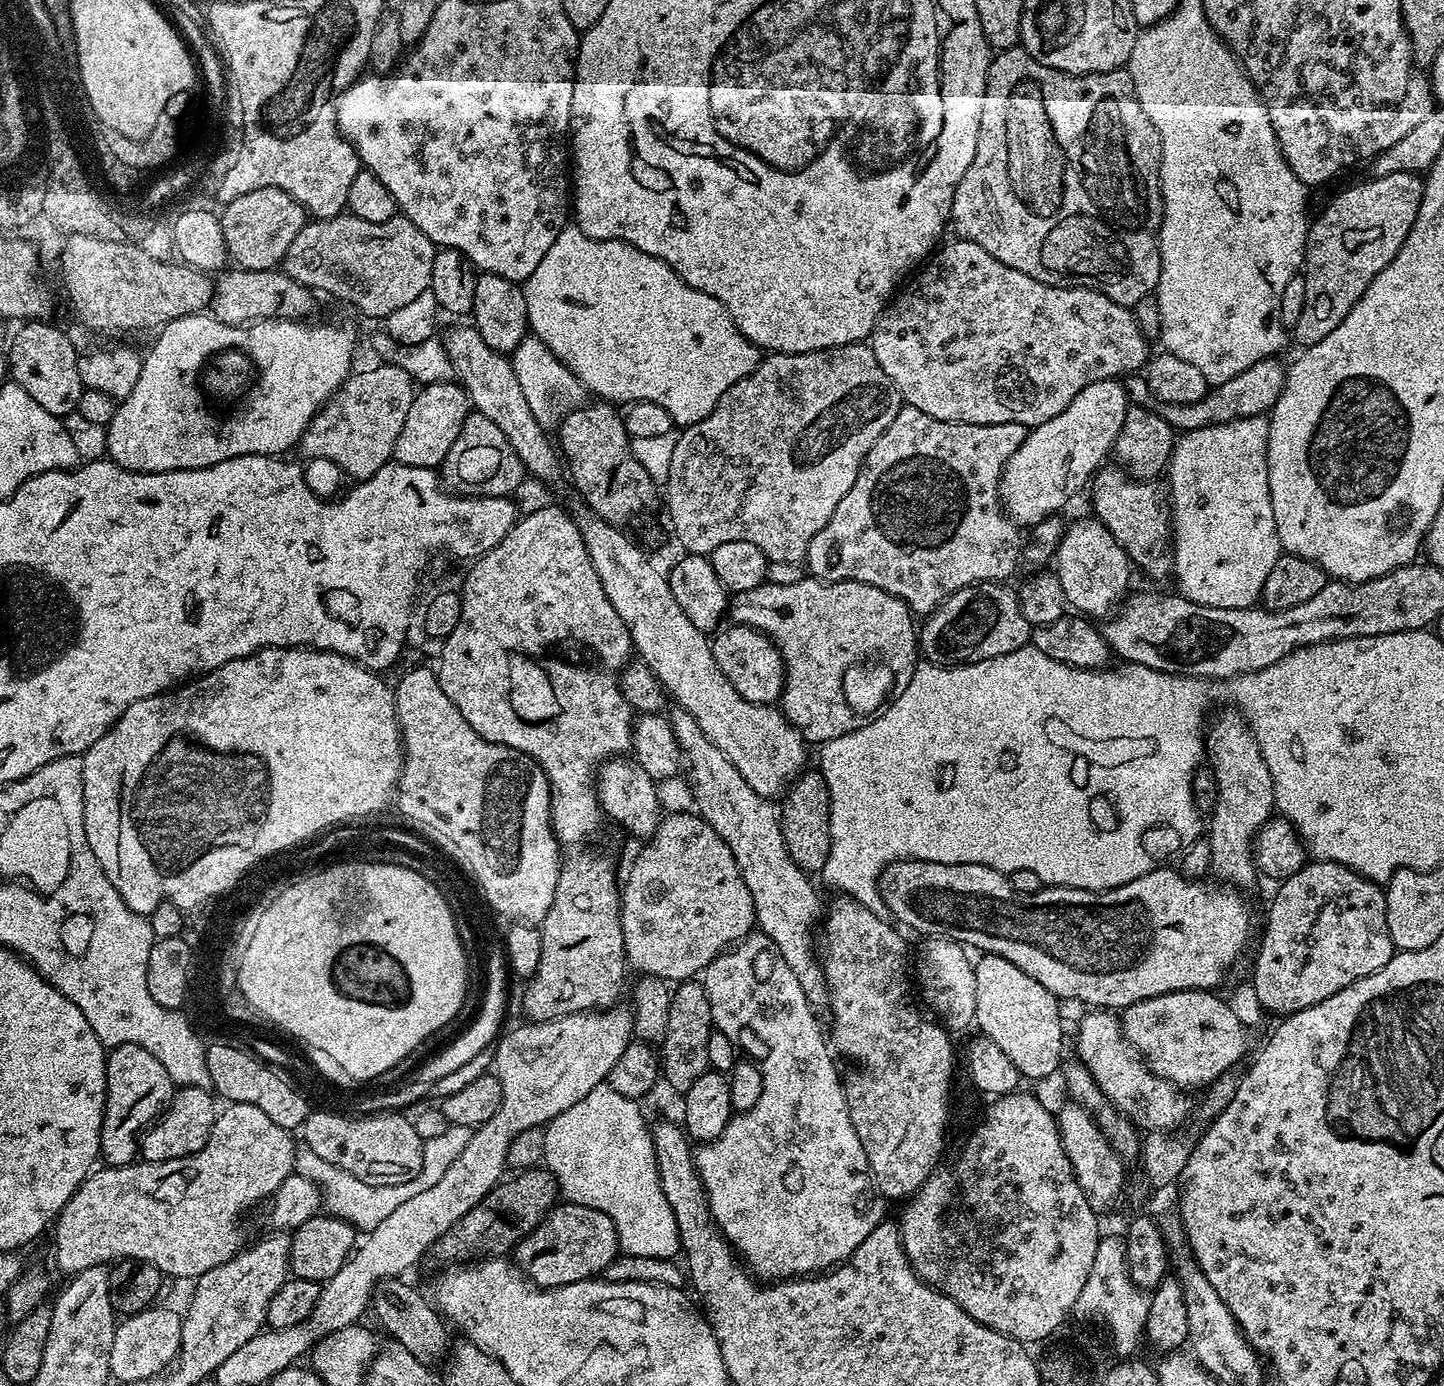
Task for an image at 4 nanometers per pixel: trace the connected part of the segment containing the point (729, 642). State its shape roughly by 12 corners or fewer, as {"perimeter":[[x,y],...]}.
{"perimeter":[[756,628],[711,637],[730,686],[751,704],[775,705],[784,659]]}

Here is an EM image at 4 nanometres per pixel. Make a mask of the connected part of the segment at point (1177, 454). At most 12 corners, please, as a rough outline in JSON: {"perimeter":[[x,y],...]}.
{"perimeter":[[1263,415],[1177,435],[1179,595],[1251,608],[1282,554]]}

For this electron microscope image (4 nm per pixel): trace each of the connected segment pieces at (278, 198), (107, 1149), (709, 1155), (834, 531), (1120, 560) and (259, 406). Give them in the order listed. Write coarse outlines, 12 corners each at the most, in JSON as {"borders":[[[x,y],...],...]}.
{"borders":[[[278,188],[219,213],[228,260],[275,269],[306,223]],[[123,1044],[106,1056],[100,1156],[122,1168],[172,1103],[166,1066]],[[765,932],[702,973],[762,1098],[695,1149],[749,1273],[823,1274],[878,1216],[817,1009]],[[901,407],[814,534],[817,580],[916,614],[1022,560],[1029,429]],[[1089,518],[1065,527],[1054,571],[1069,609],[1104,618],[1134,568]],[[348,324],[159,329],[106,425],[131,472],[280,456],[353,371]]]}

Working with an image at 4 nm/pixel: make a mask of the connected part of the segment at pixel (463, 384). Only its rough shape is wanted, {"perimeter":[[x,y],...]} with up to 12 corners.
{"perimeter":[[472,326],[442,343],[471,407],[548,482],[561,453],[530,414],[511,359]]}

